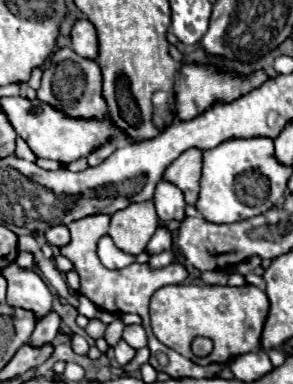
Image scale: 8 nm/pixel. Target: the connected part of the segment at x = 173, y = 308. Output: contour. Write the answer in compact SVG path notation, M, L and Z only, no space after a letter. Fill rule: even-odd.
M178 284L178 286L164 286L154 292L150 300L150 320L154 336L166 344L168 348L176 350L178 354L186 356L196 364L210 364L210 362L226 362L234 356L252 352L260 346L260 334L264 326L264 318L268 314L268 296L256 286L194 286L194 284ZM206 336L212 340L212 356L194 356L190 344L194 338Z

